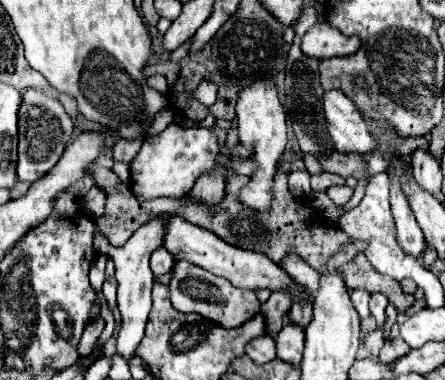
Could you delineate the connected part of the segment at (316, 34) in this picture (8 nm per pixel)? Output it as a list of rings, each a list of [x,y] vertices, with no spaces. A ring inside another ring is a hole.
[[[326,21],[312,25],[312,29],[308,29],[308,33],[302,37],[302,51],[308,57],[316,59],[352,55],[358,51],[358,47],[360,47],[358,37],[346,37]]]

